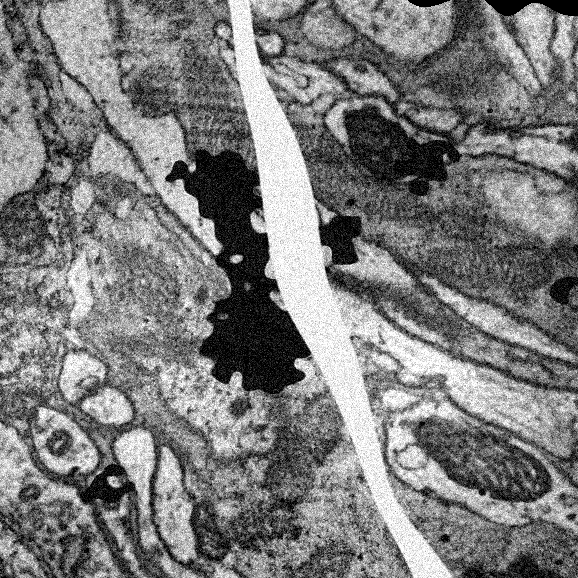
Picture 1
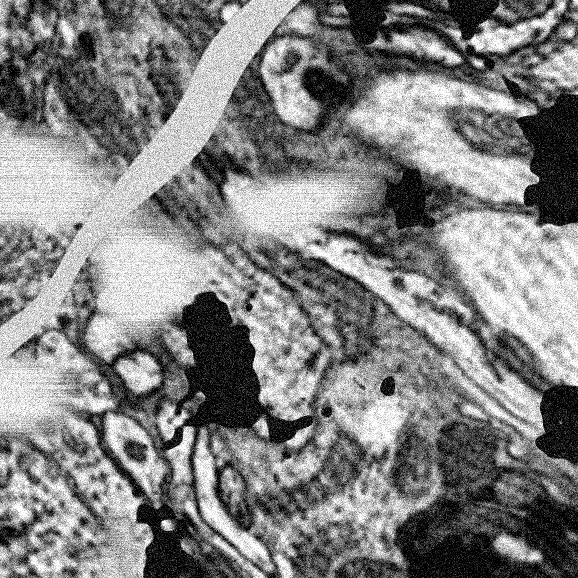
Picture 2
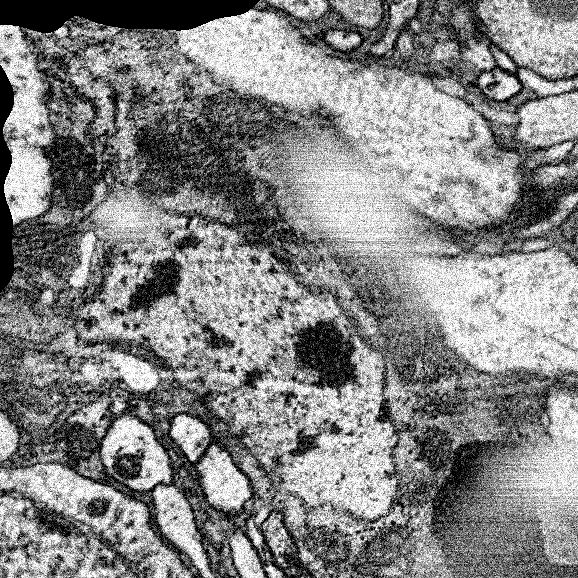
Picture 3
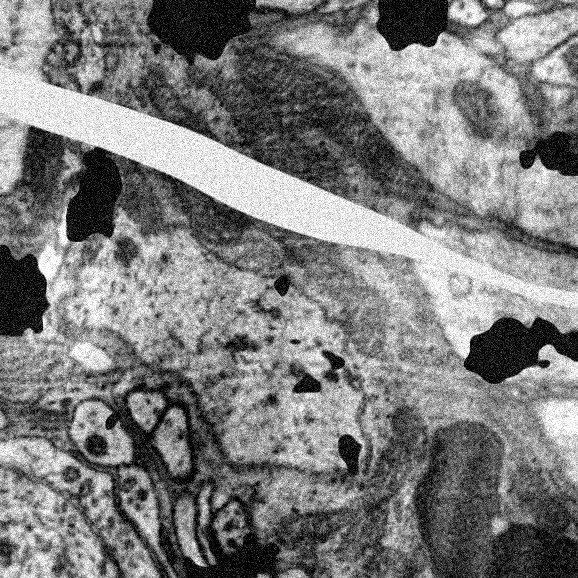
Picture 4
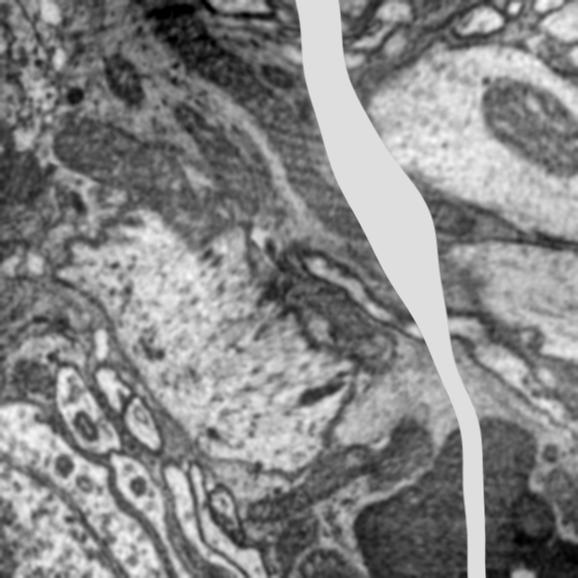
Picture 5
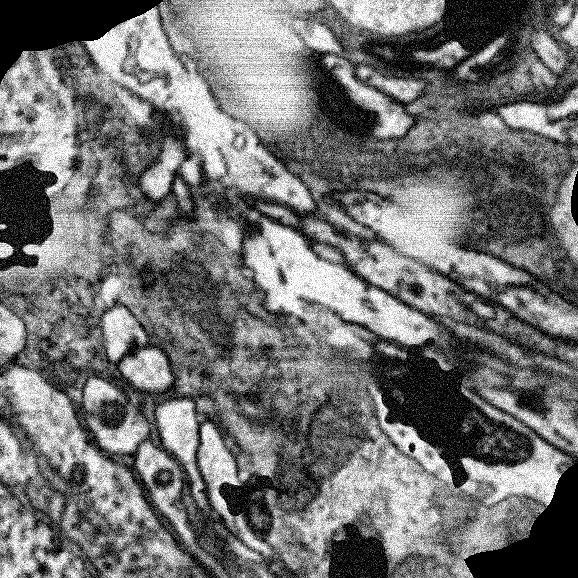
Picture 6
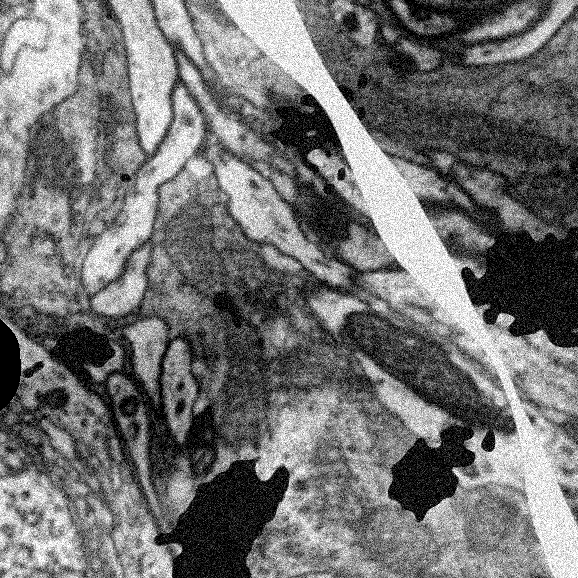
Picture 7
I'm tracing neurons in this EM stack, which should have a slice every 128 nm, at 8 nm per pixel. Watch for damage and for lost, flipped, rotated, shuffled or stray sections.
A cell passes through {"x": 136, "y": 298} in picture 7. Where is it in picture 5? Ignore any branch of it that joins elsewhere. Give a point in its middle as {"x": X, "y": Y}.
{"x": 146, "y": 432}

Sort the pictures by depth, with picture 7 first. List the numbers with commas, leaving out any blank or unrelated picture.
7, 6, 1, 2, 5, 4, 3

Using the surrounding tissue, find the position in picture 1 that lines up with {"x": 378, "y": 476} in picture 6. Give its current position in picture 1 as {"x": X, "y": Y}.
{"x": 354, "y": 497}

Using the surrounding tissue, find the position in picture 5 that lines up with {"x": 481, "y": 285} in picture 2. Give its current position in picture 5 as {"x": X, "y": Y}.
{"x": 546, "y": 303}

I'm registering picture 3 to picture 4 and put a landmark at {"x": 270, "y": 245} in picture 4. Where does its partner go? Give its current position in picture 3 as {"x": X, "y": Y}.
{"x": 309, "y": 251}

